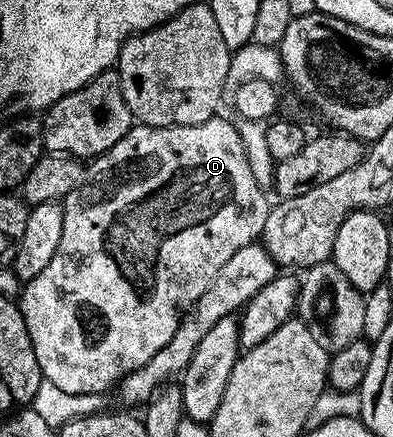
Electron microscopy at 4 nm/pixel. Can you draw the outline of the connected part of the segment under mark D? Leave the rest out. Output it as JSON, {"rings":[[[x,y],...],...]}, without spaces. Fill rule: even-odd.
{"rings":[[[215,118],[205,120],[199,124],[188,126],[168,126],[167,128],[153,128],[147,124],[138,124],[130,128],[112,150],[97,157],[89,165],[86,177],[61,201],[64,214],[64,230],[60,234],[60,246],[56,246],[56,254],[52,254],[52,262],[36,274],[36,278],[25,281],[21,289],[20,307],[22,317],[28,330],[28,338],[32,338],[32,350],[36,350],[36,362],[40,362],[43,380],[52,382],[67,394],[99,395],[109,393],[115,386],[121,384],[124,377],[132,374],[132,370],[140,370],[156,350],[164,350],[168,342],[176,334],[183,316],[190,311],[208,290],[212,278],[224,267],[224,262],[236,254],[236,250],[244,250],[244,246],[255,243],[264,230],[264,222],[268,218],[271,205],[266,204],[267,193],[252,178],[252,170],[248,167],[248,154],[238,133],[237,123],[229,124],[226,120]]]}

